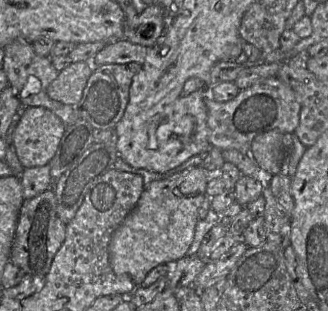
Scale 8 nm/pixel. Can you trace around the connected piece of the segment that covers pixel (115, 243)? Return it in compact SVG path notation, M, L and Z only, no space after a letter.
M196 166L166 179L152 181L145 187L136 206L114 231L109 242L109 262L116 275L128 275L140 286L156 266L174 265L187 255L210 177L202 166Z

